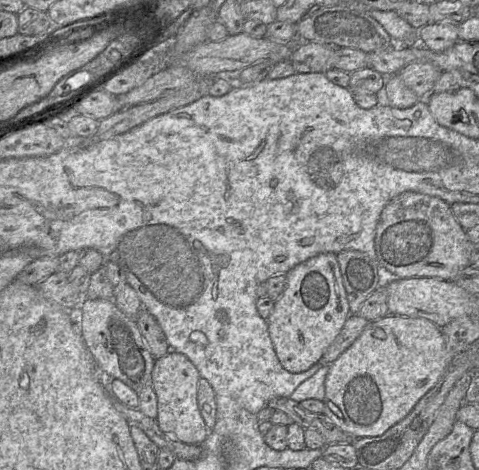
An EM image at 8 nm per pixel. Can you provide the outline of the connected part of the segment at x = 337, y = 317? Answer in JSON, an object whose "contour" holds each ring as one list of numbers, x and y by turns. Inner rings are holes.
{"contour":[[336,254,316,255,286,275,286,288,267,319,268,332,282,367,290,373,302,373,321,360,351,313]]}

